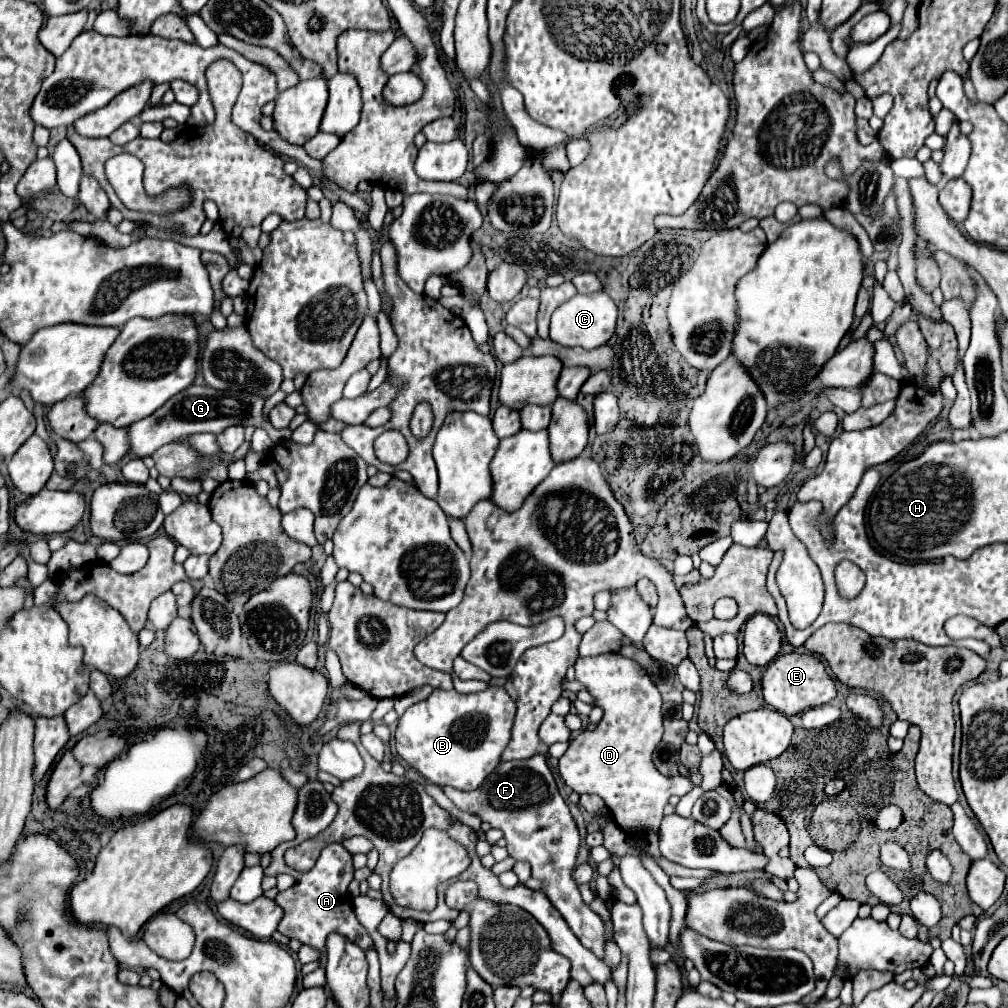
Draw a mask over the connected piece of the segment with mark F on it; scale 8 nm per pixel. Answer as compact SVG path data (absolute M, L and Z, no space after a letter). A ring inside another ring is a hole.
M534 755L522 761L502 761L474 791L456 791L444 787L448 799L464 811L476 813L482 821L504 831L508 841L508 853L518 861L528 861L532 865L532 877L544 885L546 897L566 919L580 943L590 949L596 957L604 957L604 923L580 897L578 885L572 881L572 871L576 865L576 853L580 845L580 835L576 823L556 789L552 771L546 765L544 755Z

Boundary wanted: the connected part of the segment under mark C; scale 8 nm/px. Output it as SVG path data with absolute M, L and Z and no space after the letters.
M578 293L552 313L550 339L564 347L594 349L594 347L606 345L616 331L616 317L618 317L616 303L606 293L590 293L590 295Z

